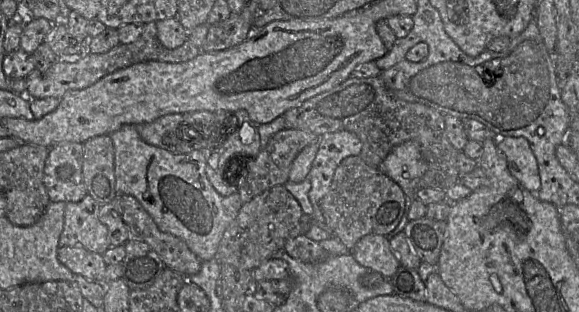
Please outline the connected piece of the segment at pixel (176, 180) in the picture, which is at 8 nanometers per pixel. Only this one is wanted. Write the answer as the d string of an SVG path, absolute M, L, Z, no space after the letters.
M132 124L122 125L109 134L114 145L115 185L119 195L129 194L135 197L150 214L158 228L182 239L200 261L213 259L224 232L236 218L243 203L239 193L220 195L211 185L206 175L206 158L202 150L189 153L173 153L167 149L151 145L139 135Z

